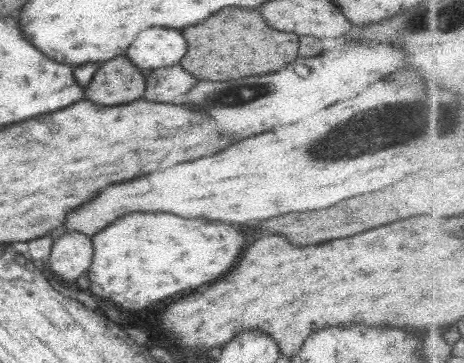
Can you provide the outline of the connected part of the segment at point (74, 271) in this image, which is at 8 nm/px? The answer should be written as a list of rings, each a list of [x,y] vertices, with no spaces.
[[[75,230],[54,236],[44,270],[55,283],[68,286],[88,270],[91,264],[91,240]]]

